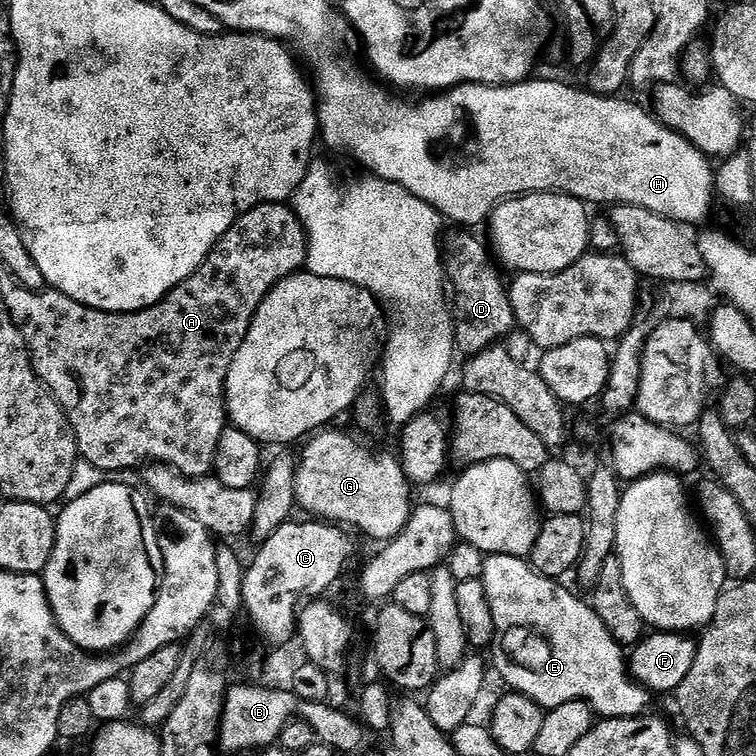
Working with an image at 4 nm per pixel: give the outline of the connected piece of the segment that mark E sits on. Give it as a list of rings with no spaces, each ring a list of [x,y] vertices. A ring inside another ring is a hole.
[[[506,554],[485,555],[484,557],[484,589],[486,590],[486,598],[490,602],[490,614],[494,614],[494,630],[496,636],[492,639],[490,655],[492,655],[492,664],[496,667],[496,672],[509,685],[507,686],[513,692],[521,692],[526,698],[530,698],[533,702],[540,705],[541,708],[547,710],[557,708],[566,702],[574,702],[575,700],[585,700],[591,707],[597,717],[605,720],[618,720],[629,716],[643,716],[649,711],[648,699],[650,693],[648,689],[637,684],[632,678],[631,672],[628,670],[628,662],[626,652],[622,645],[610,634],[610,630],[606,630],[606,625],[602,623],[602,618],[598,618],[598,614],[592,608],[591,603],[587,599],[584,600],[580,596],[575,596],[568,588],[563,588],[559,579],[544,576],[541,572],[536,571],[531,563],[522,556],[507,556]]]

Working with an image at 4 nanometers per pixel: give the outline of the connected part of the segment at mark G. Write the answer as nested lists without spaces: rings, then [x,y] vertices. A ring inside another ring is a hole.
[[[332,430],[315,433],[303,445],[304,453],[298,456],[294,478],[297,505],[301,509],[304,507],[312,515],[309,517],[319,518],[337,526],[347,526],[349,529],[357,528],[372,540],[380,540],[379,542],[393,540],[395,536],[402,534],[414,507],[414,499],[412,500],[414,488],[404,472],[404,467],[393,453],[391,456],[388,452],[371,452],[362,441],[355,440],[348,432],[328,431]]]

